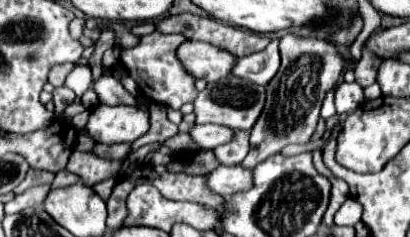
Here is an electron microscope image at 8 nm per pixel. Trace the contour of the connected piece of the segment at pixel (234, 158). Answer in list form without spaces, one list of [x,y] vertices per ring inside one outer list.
[[[238,131],[230,143],[224,143],[214,149],[214,155],[220,165],[238,165],[248,155],[248,133]]]

